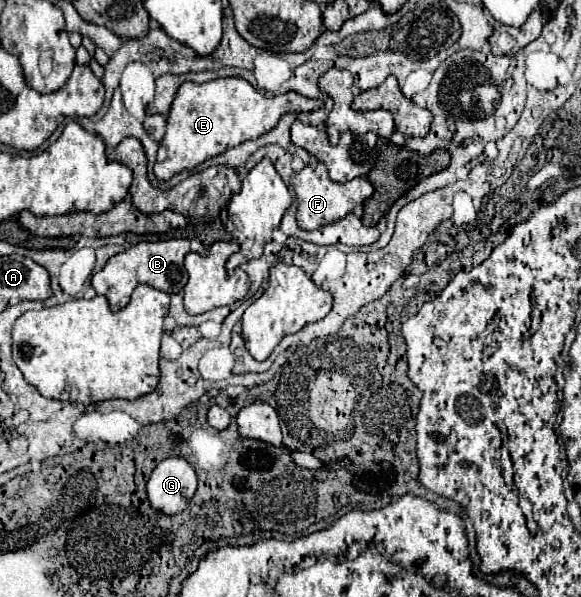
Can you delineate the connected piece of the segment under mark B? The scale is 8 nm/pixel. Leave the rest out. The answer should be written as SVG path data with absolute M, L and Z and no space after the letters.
M169 239L169 241L157 241L157 243L137 243L135 247L113 255L107 261L107 265L99 273L93 275L91 285L97 291L97 295L105 295L109 299L111 311L123 309L129 303L133 289L141 283L151 285L169 295L179 293L187 283L187 271L183 267L183 259L191 251L199 255L207 253L207 249L197 239Z

